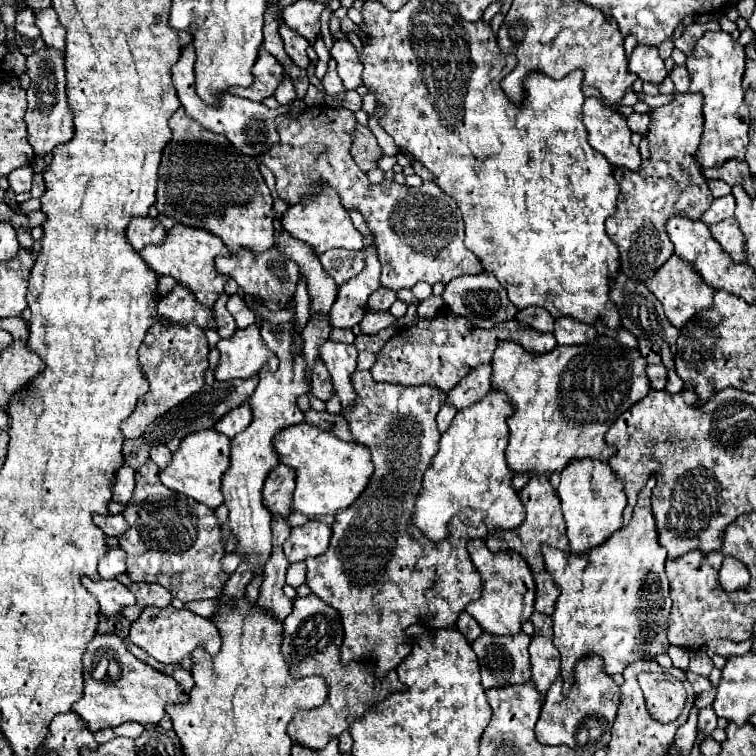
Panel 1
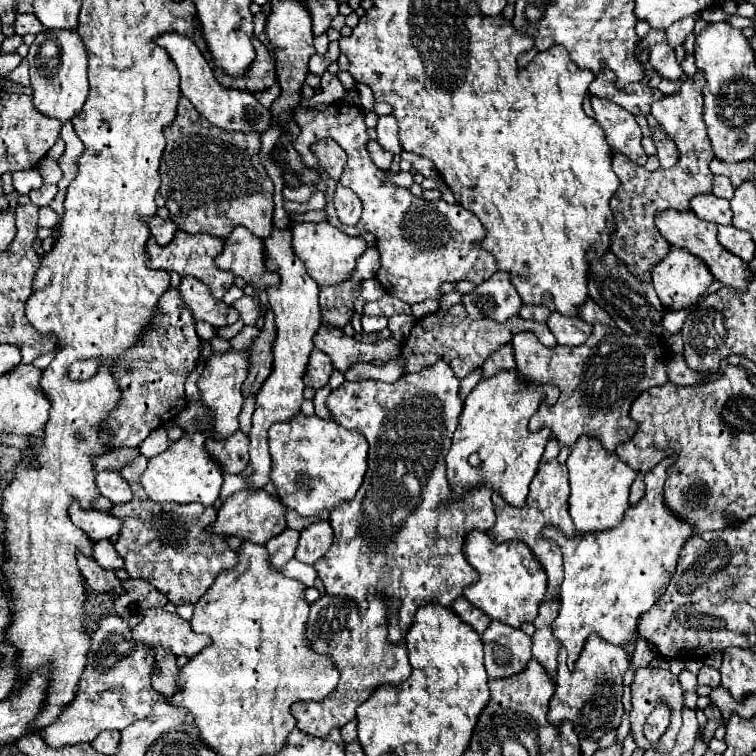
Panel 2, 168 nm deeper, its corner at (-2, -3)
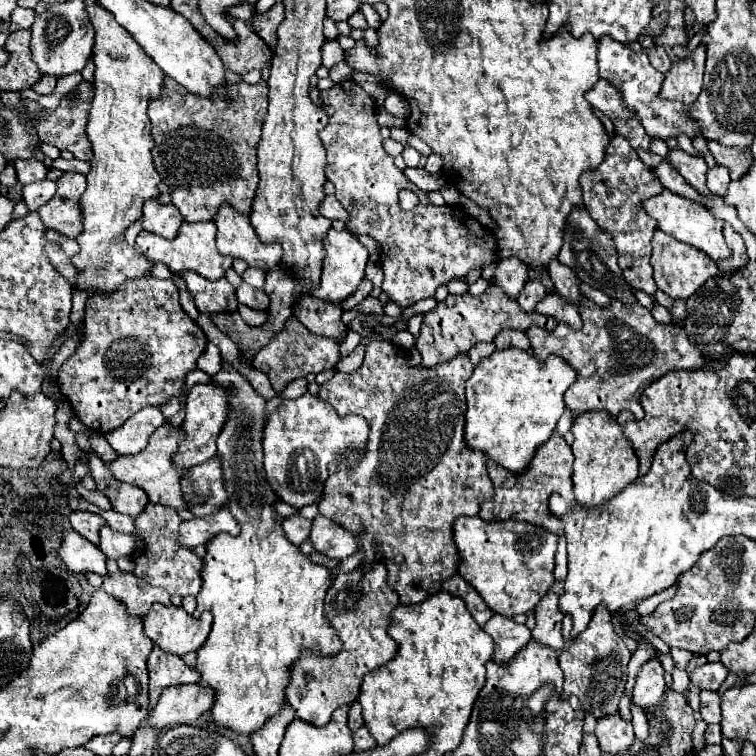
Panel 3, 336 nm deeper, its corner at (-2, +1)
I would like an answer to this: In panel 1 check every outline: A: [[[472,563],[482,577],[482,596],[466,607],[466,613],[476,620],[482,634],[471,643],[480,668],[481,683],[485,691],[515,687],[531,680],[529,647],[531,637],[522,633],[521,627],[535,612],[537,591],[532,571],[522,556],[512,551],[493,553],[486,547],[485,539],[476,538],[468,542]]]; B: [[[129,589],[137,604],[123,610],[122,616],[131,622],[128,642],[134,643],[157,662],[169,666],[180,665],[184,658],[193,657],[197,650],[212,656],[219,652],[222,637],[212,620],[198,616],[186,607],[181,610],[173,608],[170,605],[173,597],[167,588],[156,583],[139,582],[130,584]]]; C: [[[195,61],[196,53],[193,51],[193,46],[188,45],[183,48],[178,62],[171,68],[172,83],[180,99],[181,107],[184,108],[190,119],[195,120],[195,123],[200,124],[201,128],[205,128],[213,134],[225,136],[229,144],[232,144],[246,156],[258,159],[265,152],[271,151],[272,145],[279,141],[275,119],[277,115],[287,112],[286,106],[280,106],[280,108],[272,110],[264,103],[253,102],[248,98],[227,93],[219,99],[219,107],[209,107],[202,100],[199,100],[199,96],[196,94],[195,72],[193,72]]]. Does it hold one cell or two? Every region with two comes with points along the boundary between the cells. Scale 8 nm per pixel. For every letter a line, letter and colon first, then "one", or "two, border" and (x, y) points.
A: two, border (483, 631), (490, 635), (514, 635), (520, 631)
B: two, border (170, 605), (166, 607), (148, 606), (131, 623)
C: one

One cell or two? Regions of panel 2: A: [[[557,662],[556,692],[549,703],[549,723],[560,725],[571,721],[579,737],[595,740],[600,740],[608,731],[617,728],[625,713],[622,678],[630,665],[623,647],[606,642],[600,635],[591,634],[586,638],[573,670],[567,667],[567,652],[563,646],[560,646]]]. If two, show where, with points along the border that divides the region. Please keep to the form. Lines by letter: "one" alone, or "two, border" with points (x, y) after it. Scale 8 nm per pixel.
A: one

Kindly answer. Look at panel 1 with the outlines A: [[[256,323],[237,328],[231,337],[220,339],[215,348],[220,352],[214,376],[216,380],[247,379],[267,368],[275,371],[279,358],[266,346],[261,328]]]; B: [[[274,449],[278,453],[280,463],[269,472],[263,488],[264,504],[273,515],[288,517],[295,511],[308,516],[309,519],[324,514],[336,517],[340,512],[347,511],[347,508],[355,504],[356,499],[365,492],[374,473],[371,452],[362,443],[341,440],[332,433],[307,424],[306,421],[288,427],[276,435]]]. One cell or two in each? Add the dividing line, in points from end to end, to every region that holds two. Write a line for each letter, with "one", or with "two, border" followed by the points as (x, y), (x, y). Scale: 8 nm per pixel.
A: one
B: two, border (280, 462), (287, 464), (295, 472), (291, 501), (293, 510)

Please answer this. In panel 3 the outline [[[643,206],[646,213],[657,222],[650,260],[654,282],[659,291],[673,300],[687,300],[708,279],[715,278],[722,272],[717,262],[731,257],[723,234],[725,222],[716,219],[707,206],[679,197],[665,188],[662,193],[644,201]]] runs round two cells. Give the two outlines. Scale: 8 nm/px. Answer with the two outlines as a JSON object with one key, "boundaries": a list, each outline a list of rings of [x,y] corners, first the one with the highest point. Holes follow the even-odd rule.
{"boundaries":[[[[663,189],[662,193],[644,201],[644,209],[652,219],[657,222],[657,229],[664,231],[665,235],[677,239],[681,243],[688,244],[706,255],[709,255],[714,262],[729,259],[731,251],[726,245],[723,226],[725,222],[716,219],[707,206],[691,202],[690,199],[679,197]]],[[[657,229],[652,239],[651,266],[653,269],[653,279],[659,291],[670,296],[673,300],[687,300],[700,290],[706,281],[715,278],[722,271],[718,268],[717,262],[714,262],[709,255],[691,247],[688,244],[681,243],[677,239],[665,235],[664,231]]]]}

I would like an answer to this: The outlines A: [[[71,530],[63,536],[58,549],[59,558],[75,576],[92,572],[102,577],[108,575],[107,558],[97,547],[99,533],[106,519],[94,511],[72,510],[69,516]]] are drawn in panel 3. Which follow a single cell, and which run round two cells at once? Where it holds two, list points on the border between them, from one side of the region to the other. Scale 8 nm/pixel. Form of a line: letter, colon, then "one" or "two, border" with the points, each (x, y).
A: two, border (71, 530), (75, 530), (96, 546)

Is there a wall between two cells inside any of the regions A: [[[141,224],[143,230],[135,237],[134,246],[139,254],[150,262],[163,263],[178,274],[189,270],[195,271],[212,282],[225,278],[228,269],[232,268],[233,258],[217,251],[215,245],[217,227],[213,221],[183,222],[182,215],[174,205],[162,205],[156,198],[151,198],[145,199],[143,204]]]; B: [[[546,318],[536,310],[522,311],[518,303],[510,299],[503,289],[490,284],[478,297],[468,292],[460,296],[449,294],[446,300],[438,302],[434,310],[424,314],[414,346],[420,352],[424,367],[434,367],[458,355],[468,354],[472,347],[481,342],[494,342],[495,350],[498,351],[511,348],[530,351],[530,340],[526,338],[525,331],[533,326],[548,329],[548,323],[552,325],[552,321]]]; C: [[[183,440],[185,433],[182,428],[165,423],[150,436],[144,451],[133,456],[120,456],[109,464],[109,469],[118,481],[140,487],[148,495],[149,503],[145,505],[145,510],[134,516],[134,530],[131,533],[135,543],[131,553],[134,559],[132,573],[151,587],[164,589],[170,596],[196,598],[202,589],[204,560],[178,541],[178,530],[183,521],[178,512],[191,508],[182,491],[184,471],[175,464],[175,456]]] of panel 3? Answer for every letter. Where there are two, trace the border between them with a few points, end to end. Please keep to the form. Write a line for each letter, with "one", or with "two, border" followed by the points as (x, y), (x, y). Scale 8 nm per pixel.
A: two, border (182, 221), (179, 229), (170, 239), (162, 237), (155, 232), (143, 230)
B: two, border (524, 332), (522, 330), (503, 329), (493, 341)
C: two, border (149, 503), (154, 502), (170, 506), (178, 511)

